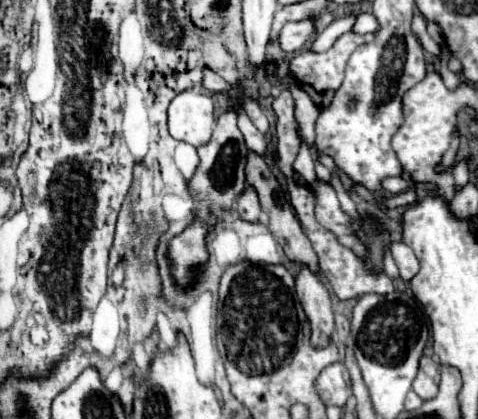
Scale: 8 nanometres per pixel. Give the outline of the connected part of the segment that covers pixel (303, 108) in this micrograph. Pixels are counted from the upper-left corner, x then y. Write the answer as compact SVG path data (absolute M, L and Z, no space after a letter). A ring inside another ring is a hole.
M280 79L280 83L284 87L292 89L292 97L294 105L296 105L295 118L300 125L300 133L304 135L308 145L314 145L315 142L315 123L320 114L320 109L316 103L312 103L312 99L298 87L298 85L288 85L286 79Z

